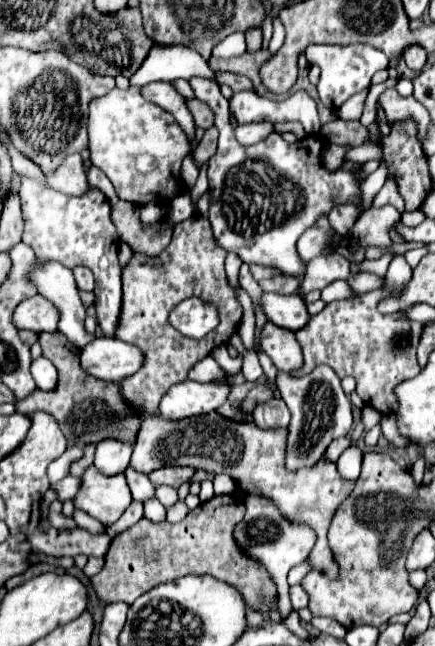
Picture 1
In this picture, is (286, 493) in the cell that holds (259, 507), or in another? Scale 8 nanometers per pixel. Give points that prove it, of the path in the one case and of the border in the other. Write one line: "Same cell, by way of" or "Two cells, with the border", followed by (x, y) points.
Two cells, with the border (243, 495), (254, 494), (271, 499), (277, 510), (291, 524), (306, 524), (315, 531), (316, 542), (314, 549), (311, 550), (305, 562)

